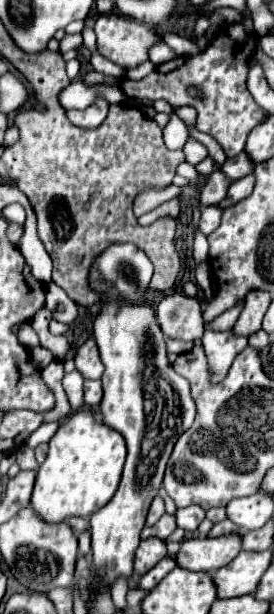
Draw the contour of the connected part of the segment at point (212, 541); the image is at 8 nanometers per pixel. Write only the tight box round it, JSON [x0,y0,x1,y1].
[175,534,241,572]

